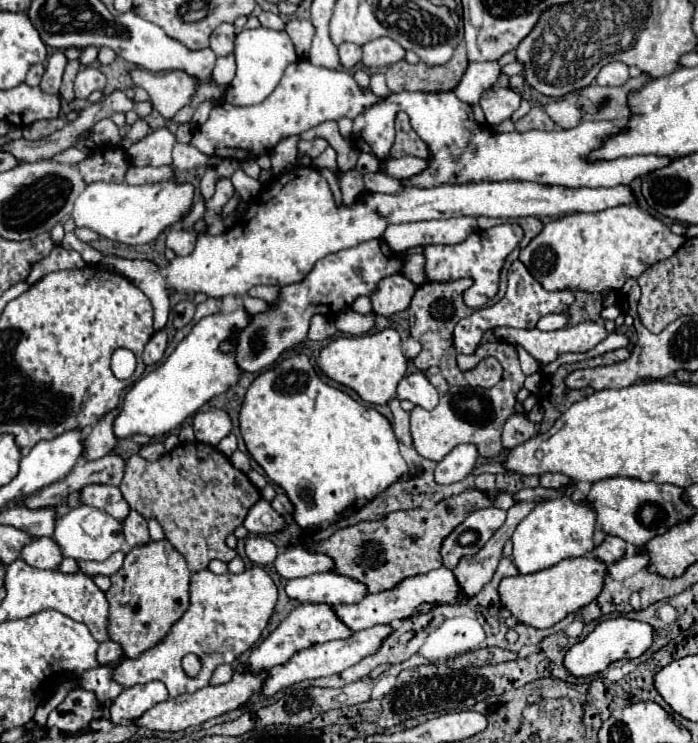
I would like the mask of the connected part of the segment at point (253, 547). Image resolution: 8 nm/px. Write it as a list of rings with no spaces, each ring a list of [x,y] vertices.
[[[261,536],[247,538],[245,552],[247,552],[249,560],[255,564],[271,564],[277,558],[277,546],[271,540],[261,538]]]

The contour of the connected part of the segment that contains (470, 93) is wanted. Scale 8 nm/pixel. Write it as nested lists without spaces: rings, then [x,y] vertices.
[[[471,62],[469,68],[465,70],[459,86],[453,90],[455,96],[469,104],[475,106],[485,90],[489,90],[501,76],[501,66],[499,62]]]

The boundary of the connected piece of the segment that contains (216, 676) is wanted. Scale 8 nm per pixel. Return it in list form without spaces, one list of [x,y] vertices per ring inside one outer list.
[[[231,664],[219,665],[213,672],[211,684],[213,684],[213,686],[219,686],[219,684],[223,684],[223,682],[229,682],[231,676],[233,676],[233,666],[231,666]]]

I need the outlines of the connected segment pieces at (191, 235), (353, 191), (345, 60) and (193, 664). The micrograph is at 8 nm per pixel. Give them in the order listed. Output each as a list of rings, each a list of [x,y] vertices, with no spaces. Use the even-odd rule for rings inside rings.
[[[175,228],[167,234],[167,248],[171,248],[177,256],[187,256],[193,252],[197,242],[197,234],[193,230]]]
[[[357,170],[337,172],[337,176],[339,176],[341,192],[343,192],[343,204],[345,206],[353,206],[357,202],[357,194],[361,194],[365,190],[363,176]]]
[[[341,44],[339,46],[339,60],[345,70],[355,68],[361,62],[361,54],[363,54],[363,50],[357,44]]]
[[[187,654],[183,658],[183,670],[189,674],[189,676],[197,676],[199,670],[201,670],[201,660],[195,656],[195,654]]]

